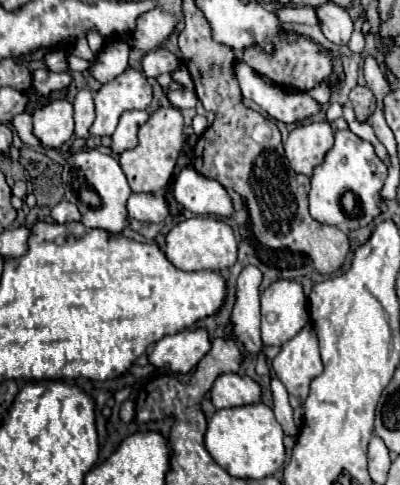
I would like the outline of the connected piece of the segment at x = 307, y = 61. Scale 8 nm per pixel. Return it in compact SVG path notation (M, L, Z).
M300 38L298 42L294 42L294 46L290 46L290 42L278 42L276 52L272 54L272 58L262 54L260 50L254 50L254 46L252 46L250 50L244 50L244 58L242 60L252 70L256 70L258 74L270 76L282 88L292 84L292 86L296 86L300 90L308 90L310 86L318 84L318 78L326 78L326 74L330 74L330 58L326 58L326 54L322 54L318 50L318 46L312 40L308 40L308 38Z

